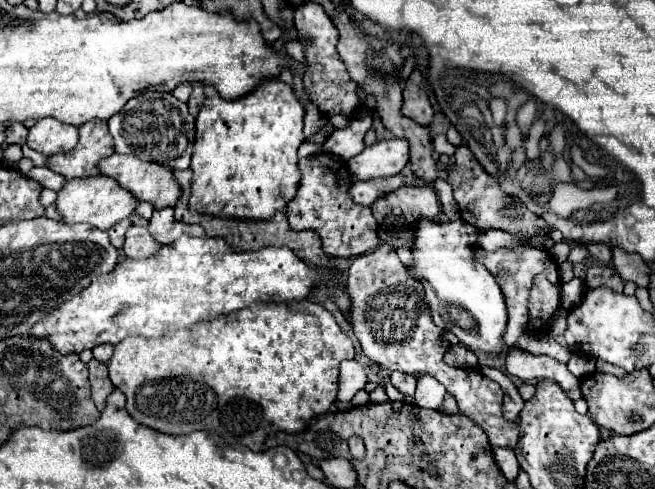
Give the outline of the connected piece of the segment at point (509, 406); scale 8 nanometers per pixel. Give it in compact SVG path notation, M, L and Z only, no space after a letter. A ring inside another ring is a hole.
M479 366L479 370L481 370L481 374L483 376L487 376L487 378L491 378L491 380L495 380L501 388L503 388L503 392L505 392L505 402L503 402L503 414L507 416L507 420L517 420L519 418L519 412L521 412L521 408L523 408L523 398L519 396L519 392L517 392L517 388L515 388L515 384L503 374L503 372L499 372L499 370L495 370L495 368L489 368L489 366Z

